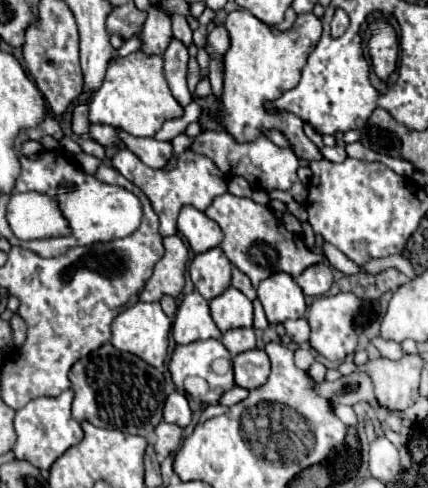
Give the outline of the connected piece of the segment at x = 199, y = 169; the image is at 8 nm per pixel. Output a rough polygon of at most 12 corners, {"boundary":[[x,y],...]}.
{"boundary":[[119,148],[111,166],[151,200],[159,234],[177,232],[183,204],[205,210],[227,176],[185,150],[153,170]]}

